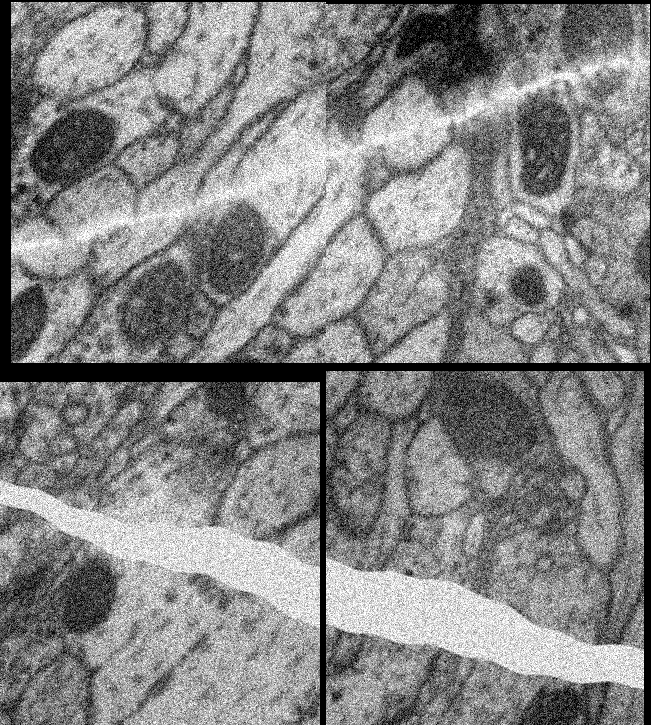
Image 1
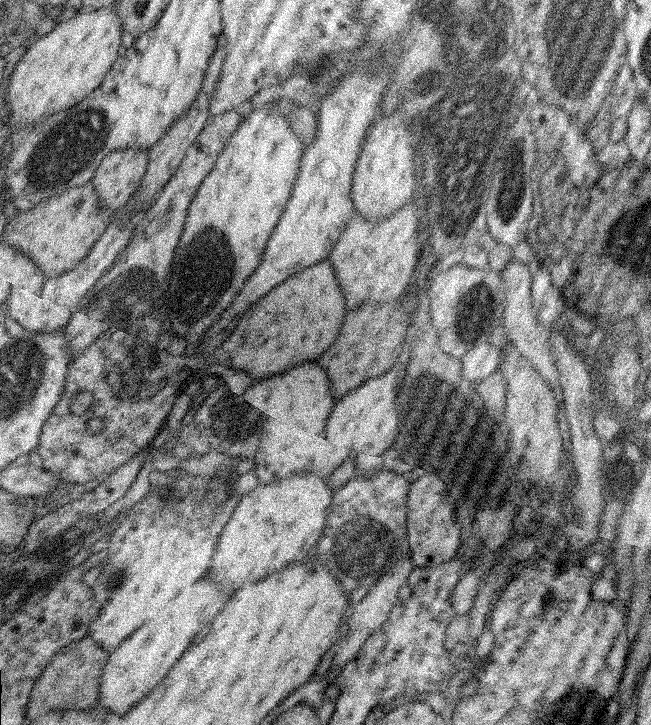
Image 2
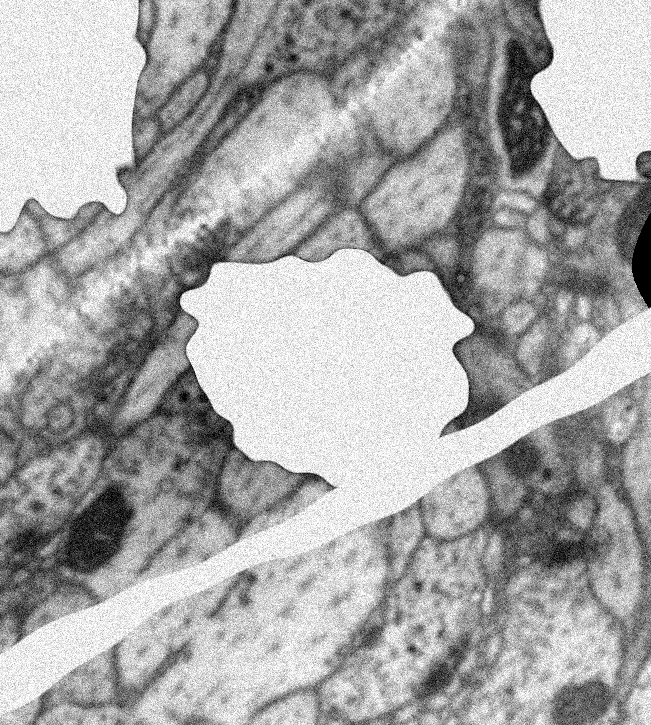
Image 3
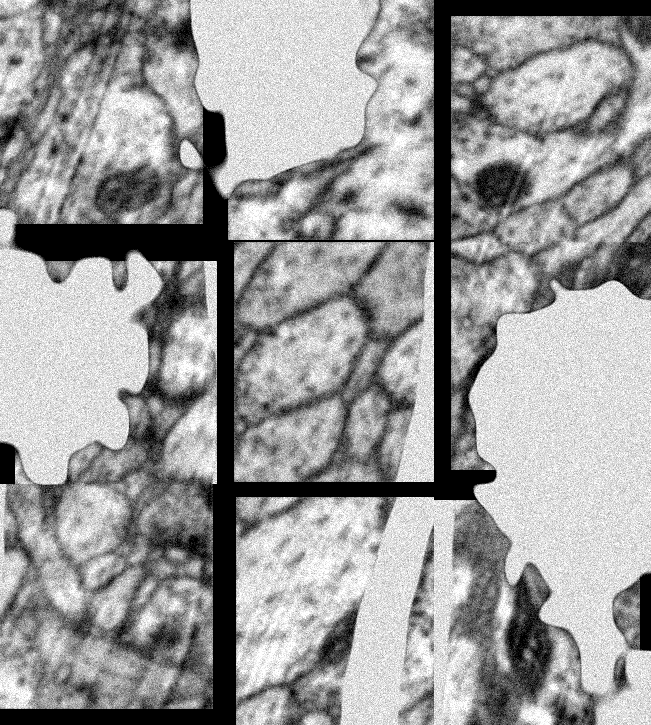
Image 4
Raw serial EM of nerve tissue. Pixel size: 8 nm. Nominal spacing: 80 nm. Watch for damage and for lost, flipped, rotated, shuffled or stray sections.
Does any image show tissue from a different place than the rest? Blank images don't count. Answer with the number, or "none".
none

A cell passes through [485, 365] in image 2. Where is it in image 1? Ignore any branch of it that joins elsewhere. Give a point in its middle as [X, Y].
[529, 330]

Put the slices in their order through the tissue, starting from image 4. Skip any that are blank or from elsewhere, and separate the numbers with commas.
4, 3, 1, 2

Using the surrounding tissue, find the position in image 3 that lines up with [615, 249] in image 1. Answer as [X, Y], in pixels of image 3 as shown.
[595, 224]

